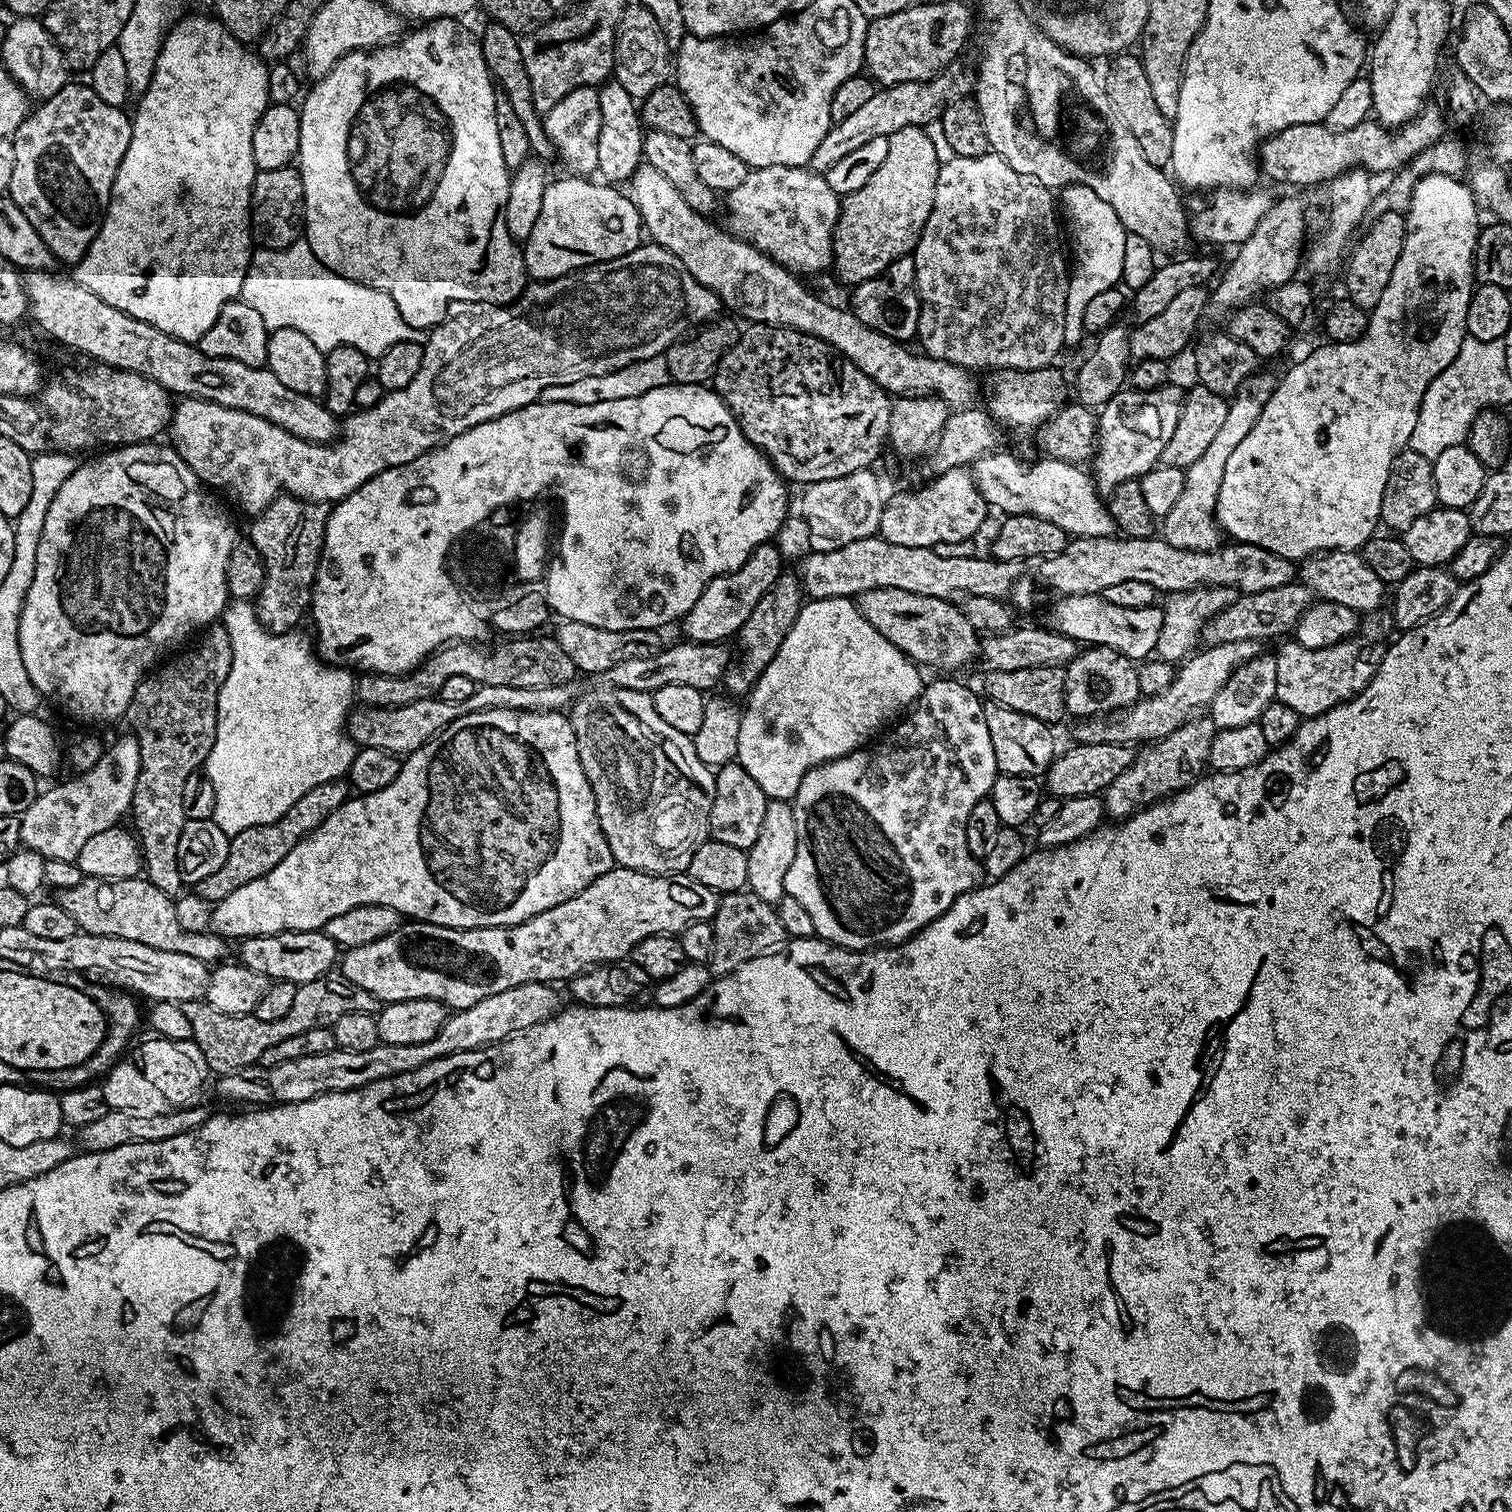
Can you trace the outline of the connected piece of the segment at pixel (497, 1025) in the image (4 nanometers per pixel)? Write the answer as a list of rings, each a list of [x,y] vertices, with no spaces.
[[[551,983],[523,984],[514,986],[510,990],[502,990],[502,994],[490,994],[490,998],[482,998],[482,1002],[474,1002],[474,1006],[453,1011],[448,1021],[430,1038],[430,1042],[414,1042],[414,1046],[394,1046],[393,1044],[376,1044],[374,1050],[346,1050],[335,1048],[326,1054],[310,1054],[306,1058],[298,1058],[290,1062],[278,1062],[272,1068],[263,1064],[251,1064],[237,1072],[230,1072],[219,1077],[216,1092],[224,1100],[233,1100],[234,1103],[244,1103],[244,1106],[271,1106],[273,1104],[297,1104],[306,1102],[315,1096],[327,1092],[349,1092],[355,1088],[366,1086],[370,1082],[378,1082],[382,1078],[390,1078],[394,1074],[404,1074],[418,1070],[426,1062],[434,1062],[443,1056],[453,1056],[459,1052],[469,1052],[475,1048],[486,1048],[489,1044],[499,1044],[501,1040],[515,1036],[517,1032],[525,1032],[556,1015],[561,1007],[560,1000]]]

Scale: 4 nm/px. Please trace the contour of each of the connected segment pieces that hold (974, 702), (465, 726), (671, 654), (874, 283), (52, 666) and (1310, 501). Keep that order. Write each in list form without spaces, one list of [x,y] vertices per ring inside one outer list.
[[[956,678],[940,679],[944,680],[936,680],[933,684],[925,683],[920,697],[903,719],[889,727],[871,746],[857,748],[855,752],[842,758],[827,760],[817,768],[811,768],[802,778],[791,801],[794,822],[798,826],[798,850],[794,850],[794,862],[790,862],[790,870],[786,870],[784,890],[787,895],[798,898],[802,906],[806,906],[806,911],[814,922],[816,936],[837,948],[863,952],[902,944],[915,932],[921,932],[926,925],[934,922],[934,918],[941,916],[963,892],[971,892],[981,883],[981,861],[970,854],[970,846],[966,846],[966,818],[970,818],[970,810],[974,810],[974,805],[991,793],[996,781],[998,773],[994,746],[990,743],[990,730],[986,730],[986,714],[981,697],[976,697],[970,689],[963,688]]]
[[[487,708],[481,712],[468,712],[459,716],[450,726],[446,726],[426,746],[411,752],[400,765],[398,778],[386,790],[378,790],[374,794],[356,794],[346,801],[322,826],[318,826],[270,874],[262,874],[262,878],[254,878],[254,882],[246,882],[246,886],[238,886],[234,894],[226,894],[212,909],[211,931],[225,938],[243,938],[245,936],[261,936],[262,934],[278,934],[279,932],[314,932],[323,929],[330,918],[337,914],[346,914],[346,910],[354,910],[354,906],[390,906],[390,910],[398,910],[401,917],[411,918],[416,922],[437,924],[443,928],[497,928],[521,924],[532,916],[542,914],[572,896],[578,895],[594,878],[606,874],[614,867],[612,851],[600,829],[596,813],[596,799],[592,793],[590,782],[582,770],[582,762],[578,758],[578,742],[572,729],[571,719],[563,711],[554,712],[519,712],[513,708]]]
[[[683,642],[668,648],[665,652],[657,651],[650,656],[642,658],[630,658],[626,662],[618,662],[606,674],[606,680],[613,688],[625,688],[626,690],[638,690],[649,694],[662,686],[694,686],[698,691],[707,693],[721,683],[724,672],[728,669],[730,655],[724,649],[723,643],[719,644],[694,644]]]
[[[915,255],[903,256],[890,262],[890,266],[886,266],[882,274],[855,285],[851,292],[850,310],[859,320],[866,322],[870,330],[878,330],[878,334],[901,342],[912,342],[917,339],[920,295],[916,293]]]
[[[160,442],[113,447],[105,451],[108,452],[105,456],[96,456],[85,464],[83,461],[74,470],[74,474],[70,474],[70,478],[58,486],[58,494],[54,494],[54,502],[50,502],[50,510],[46,510],[46,522],[42,526],[42,538],[38,542],[34,562],[34,582],[30,582],[30,590],[26,590],[20,611],[18,646],[22,654],[22,666],[26,666],[30,682],[34,682],[37,692],[45,701],[53,700],[61,704],[74,719],[85,720],[88,724],[112,724],[123,712],[125,715],[131,709],[134,690],[161,659],[159,656],[167,648],[174,647],[179,640],[186,639],[191,632],[199,633],[209,624],[219,621],[230,603],[226,586],[226,562],[230,562],[230,550],[234,550],[238,539],[236,528],[231,518],[224,513],[225,505],[211,491],[206,490],[175,447],[163,448],[156,443]]]
[[[1432,172],[1428,176],[1421,176],[1420,181],[1416,183],[1412,191],[1412,201],[1406,213],[1404,222],[1404,241],[1402,242],[1402,254],[1398,254],[1398,266],[1394,266],[1394,274],[1390,274],[1390,286],[1386,286],[1386,290],[1382,290],[1382,298],[1378,298],[1378,306],[1370,309],[1368,325],[1364,333],[1357,340],[1351,340],[1345,344],[1334,344],[1324,342],[1321,348],[1316,348],[1309,354],[1305,360],[1300,360],[1288,373],[1282,375],[1276,381],[1276,388],[1270,394],[1270,402],[1266,402],[1266,406],[1262,410],[1262,414],[1258,418],[1258,422],[1254,422],[1254,426],[1250,430],[1250,434],[1246,434],[1246,438],[1242,438],[1242,442],[1238,442],[1238,447],[1234,449],[1234,454],[1230,454],[1230,459],[1226,461],[1226,472],[1222,474],[1222,488],[1218,490],[1218,502],[1216,503],[1216,522],[1220,525],[1225,533],[1228,532],[1233,541],[1242,544],[1253,544],[1254,546],[1262,546],[1266,550],[1270,550],[1274,554],[1278,554],[1282,558],[1293,562],[1299,562],[1306,556],[1313,555],[1318,552],[1330,552],[1333,548],[1343,548],[1345,550],[1360,550],[1371,536],[1377,535],[1378,529],[1381,527],[1380,511],[1382,510],[1382,490],[1386,490],[1386,478],[1390,478],[1390,466],[1394,462],[1394,458],[1400,452],[1408,448],[1408,439],[1410,434],[1414,434],[1414,422],[1418,422],[1418,410],[1422,406],[1422,398],[1426,394],[1426,390],[1430,386],[1430,382],[1434,382],[1434,378],[1438,378],[1438,374],[1442,374],[1442,370],[1446,370],[1446,366],[1450,366],[1450,362],[1454,362],[1454,358],[1458,354],[1458,350],[1462,346],[1462,342],[1466,339],[1466,310],[1470,306],[1470,298],[1474,291],[1474,261],[1476,258],[1476,239],[1480,236],[1482,221],[1480,221],[1481,213],[1478,211],[1476,199],[1472,197],[1472,190],[1468,187],[1463,179],[1455,176],[1443,176],[1441,172]]]

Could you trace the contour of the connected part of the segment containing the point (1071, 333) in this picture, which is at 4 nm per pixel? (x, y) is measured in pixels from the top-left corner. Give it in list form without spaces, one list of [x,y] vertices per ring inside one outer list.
[[[1071,184],[1059,189],[1058,204],[1062,209],[1067,239],[1068,236],[1072,239],[1072,252],[1076,255],[1076,265],[1071,265],[1068,278],[1064,327],[1065,345],[1071,346],[1080,339],[1085,339],[1083,314],[1089,301],[1102,290],[1110,290],[1121,283],[1122,257],[1128,233],[1125,232],[1118,214],[1114,214],[1114,206],[1109,206],[1103,198],[1098,198],[1098,194],[1090,190],[1090,186]]]

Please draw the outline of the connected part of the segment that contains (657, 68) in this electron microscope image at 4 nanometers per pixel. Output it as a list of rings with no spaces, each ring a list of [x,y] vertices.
[[[638,2],[625,7],[620,24],[616,28],[616,66],[614,78],[622,82],[622,86],[638,102],[643,102],[658,86],[669,83],[674,72],[674,52],[668,47],[666,38],[662,38],[662,30],[658,30],[658,21],[654,14],[646,10]]]

